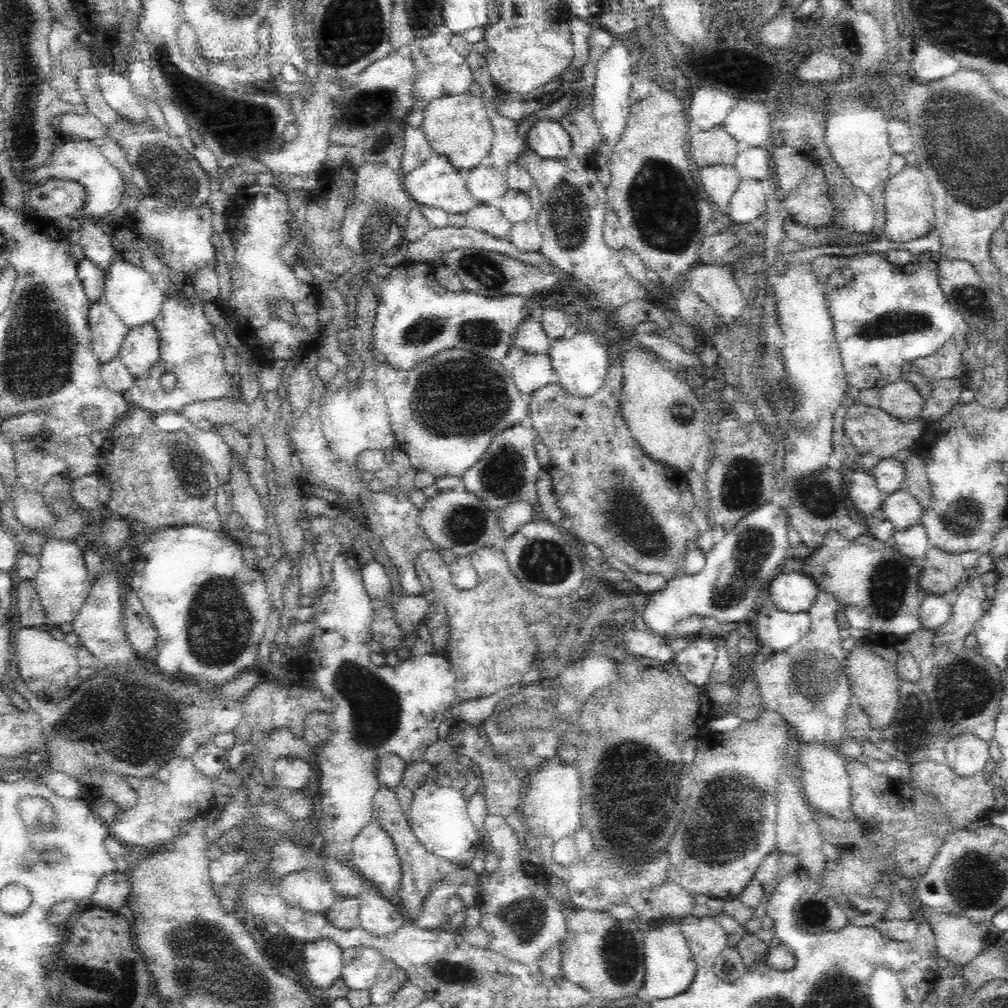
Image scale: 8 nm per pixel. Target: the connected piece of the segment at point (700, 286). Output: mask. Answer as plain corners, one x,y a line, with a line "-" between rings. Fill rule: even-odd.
728,262
695,265
681,279
680,287
697,293
727,322
742,315
750,302
738,287

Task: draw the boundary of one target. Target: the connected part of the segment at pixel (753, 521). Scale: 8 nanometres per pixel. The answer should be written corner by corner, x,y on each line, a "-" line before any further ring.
766,502
749,512
736,524
736,528
726,533
711,551
706,553
706,564
698,574
671,578
664,589
654,591
646,597
640,614
649,631
656,632
669,642
676,637
670,630
676,622
698,615
712,617
719,623
744,622
748,612
756,606
756,598
762,588
769,588
783,568
788,548
788,519
783,515
784,505

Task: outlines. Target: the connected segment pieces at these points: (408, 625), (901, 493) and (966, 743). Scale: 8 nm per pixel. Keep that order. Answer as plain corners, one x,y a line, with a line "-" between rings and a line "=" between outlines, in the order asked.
423,595
396,596
391,601
394,618
406,637
410,632
415,632
418,625
423,623
431,605
=
902,488
886,495
881,509
886,520
894,525
896,531
906,530
917,525
924,510
918,499
=
958,734
940,745
946,754
946,764
960,777
987,773
991,767
989,745
975,734

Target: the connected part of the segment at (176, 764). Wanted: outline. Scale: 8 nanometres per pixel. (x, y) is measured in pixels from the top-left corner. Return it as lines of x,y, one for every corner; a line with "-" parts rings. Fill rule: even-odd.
181,757
170,760
154,776
141,780
140,787
135,790
137,803
129,810
121,810
110,826
112,838
136,846
168,844
181,830
182,824
196,816
210,814
215,800
215,783
216,780
200,773
191,760

